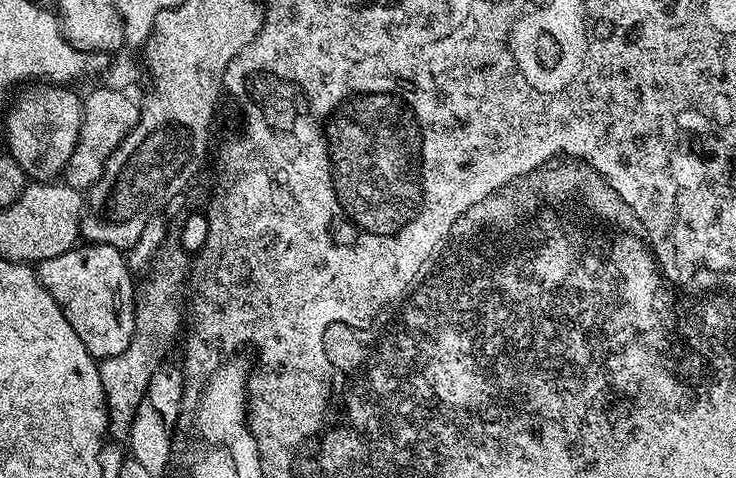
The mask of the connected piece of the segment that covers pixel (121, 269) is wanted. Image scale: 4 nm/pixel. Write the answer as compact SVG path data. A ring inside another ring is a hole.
M81 243L72 248L66 254L58 254L58 258L46 258L35 265L36 277L46 286L50 298L58 302L62 314L66 314L66 322L74 326L74 334L82 338L82 346L90 350L90 354L96 357L97 361L106 358L114 358L130 346L130 342L136 333L136 293L137 289L132 288L132 276L129 261L121 249L109 244Z

